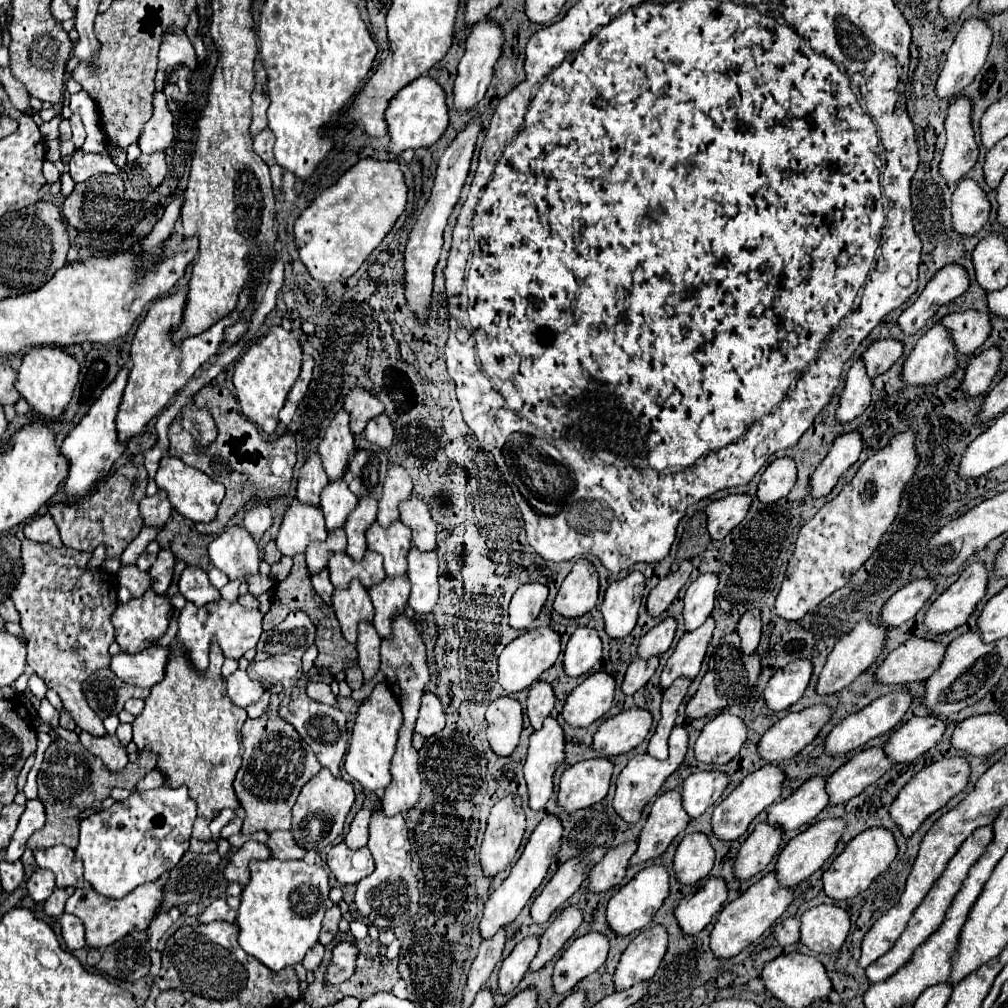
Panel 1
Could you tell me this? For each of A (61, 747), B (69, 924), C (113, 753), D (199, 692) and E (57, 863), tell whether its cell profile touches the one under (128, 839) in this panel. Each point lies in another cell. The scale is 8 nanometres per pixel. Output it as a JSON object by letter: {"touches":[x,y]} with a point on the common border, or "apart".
{"A":{"touches":[79,835]},"B":"apart","C":"apart","D":{"touches":[190,798]},"E":{"touches":[82,870]}}

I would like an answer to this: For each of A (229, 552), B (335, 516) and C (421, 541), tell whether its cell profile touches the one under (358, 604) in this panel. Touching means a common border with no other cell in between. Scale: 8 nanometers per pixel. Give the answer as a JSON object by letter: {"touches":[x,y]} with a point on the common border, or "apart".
{"A":"apart","B":"apart","C":"apart"}

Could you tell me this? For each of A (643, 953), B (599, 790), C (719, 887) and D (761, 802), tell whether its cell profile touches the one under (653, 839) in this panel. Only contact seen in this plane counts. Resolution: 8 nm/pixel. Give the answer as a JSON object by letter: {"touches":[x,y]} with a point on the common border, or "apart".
{"A":"apart","B":"apart","C":"apart","D":"apart"}

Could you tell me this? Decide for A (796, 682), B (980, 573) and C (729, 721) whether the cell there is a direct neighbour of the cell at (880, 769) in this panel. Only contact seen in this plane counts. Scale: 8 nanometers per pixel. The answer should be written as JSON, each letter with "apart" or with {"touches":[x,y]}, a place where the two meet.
{"A":"apart","B":"apart","C":"apart"}

